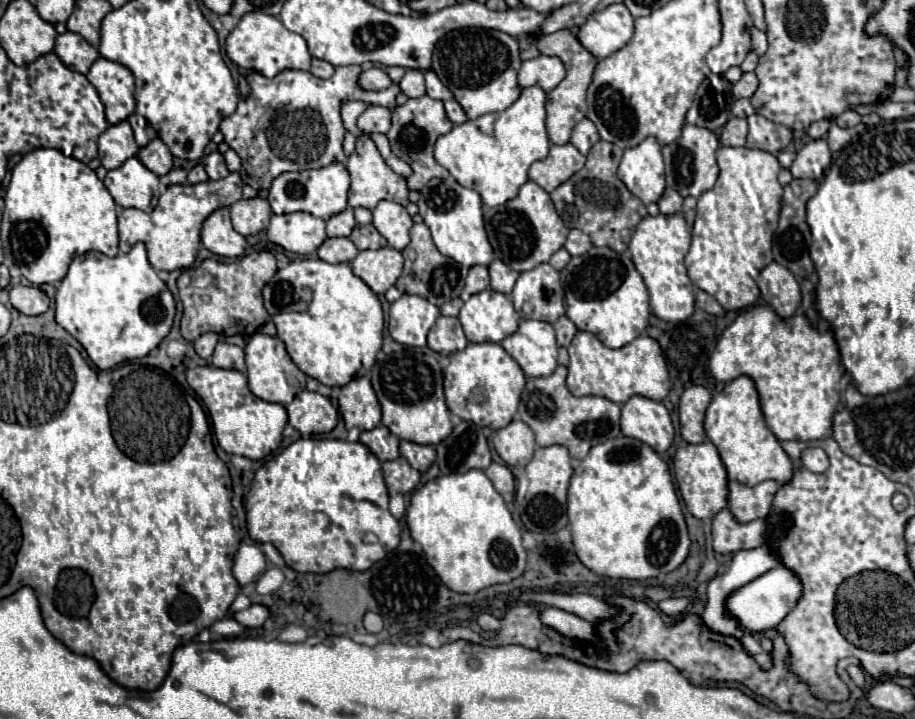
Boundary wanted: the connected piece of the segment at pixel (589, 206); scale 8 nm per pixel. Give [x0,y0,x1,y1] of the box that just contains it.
[550,141,646,251]

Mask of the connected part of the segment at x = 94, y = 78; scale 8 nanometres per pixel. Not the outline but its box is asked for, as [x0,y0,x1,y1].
[86,57,134,125]

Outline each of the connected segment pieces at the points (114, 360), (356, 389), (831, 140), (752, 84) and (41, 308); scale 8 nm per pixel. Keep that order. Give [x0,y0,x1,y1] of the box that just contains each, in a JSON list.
[[56,243,174,371],[338,375,380,431],[826,125,852,151],[732,73,758,99],[10,285,48,315]]

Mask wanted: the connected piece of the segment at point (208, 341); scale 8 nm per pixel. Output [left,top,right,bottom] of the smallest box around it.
[194,333,218,359]

